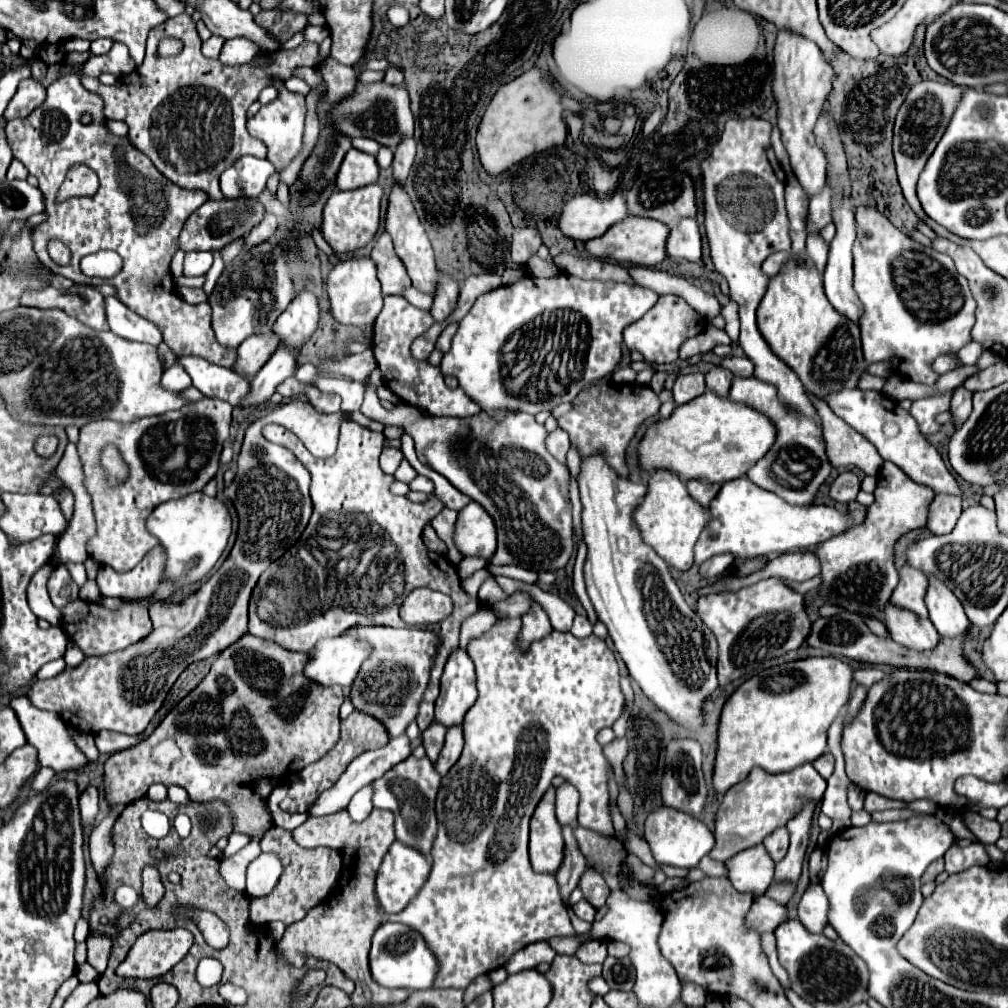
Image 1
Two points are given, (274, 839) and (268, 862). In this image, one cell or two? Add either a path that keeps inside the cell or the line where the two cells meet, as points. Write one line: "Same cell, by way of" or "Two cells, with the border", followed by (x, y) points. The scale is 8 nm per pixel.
Two cells, with the border (249, 897), (268, 898), (272, 896), (275, 887), (278, 887), (281, 875), (283, 875), (283, 862), (279, 855), (275, 852), (262, 852)

